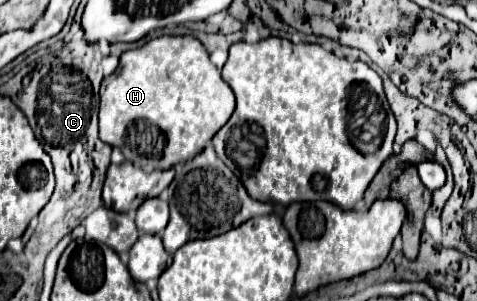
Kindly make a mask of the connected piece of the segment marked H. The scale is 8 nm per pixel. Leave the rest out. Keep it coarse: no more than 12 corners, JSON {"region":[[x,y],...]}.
{"region":[[190,35],[126,51],[100,139],[138,169],[196,157],[234,93]]}

